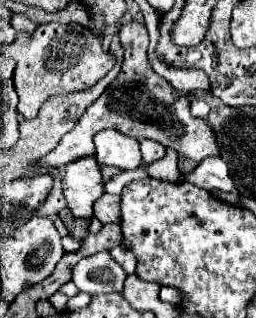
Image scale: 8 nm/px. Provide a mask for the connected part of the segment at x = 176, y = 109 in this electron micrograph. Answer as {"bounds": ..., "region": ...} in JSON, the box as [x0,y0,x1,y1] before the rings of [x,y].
{"bounds":[43,20,219,166],"region":[[[135,20],[123,24],[119,30],[119,40],[125,50],[123,68],[119,76],[111,82],[107,92],[103,92],[103,96],[83,112],[75,128],[63,136],[63,140],[53,152],[47,154],[47,160],[43,160],[43,164],[65,166],[71,160],[79,160],[79,156],[93,156],[95,154],[93,136],[105,128],[115,128],[121,134],[133,138],[157,140],[167,148],[175,148],[179,154],[185,154],[195,162],[201,162],[207,156],[217,156],[219,146],[215,144],[215,134],[211,132],[211,128],[205,124],[205,120],[191,116],[189,100],[179,98],[173,86],[165,78],[161,78],[147,62],[149,36],[145,26]]]}

